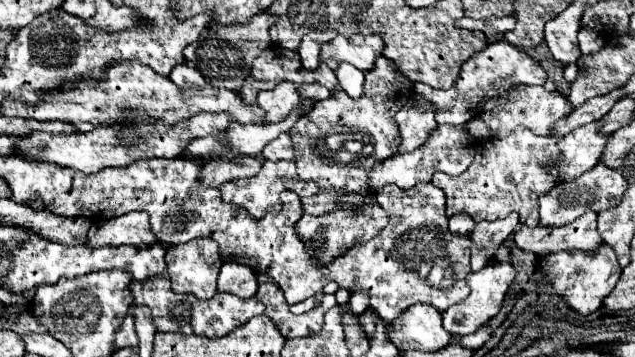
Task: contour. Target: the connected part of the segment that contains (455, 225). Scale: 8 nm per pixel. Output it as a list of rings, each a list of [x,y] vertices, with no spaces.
[[[456,213],[450,217],[450,231],[454,233],[462,233],[468,235],[474,229],[474,219],[466,213]]]

